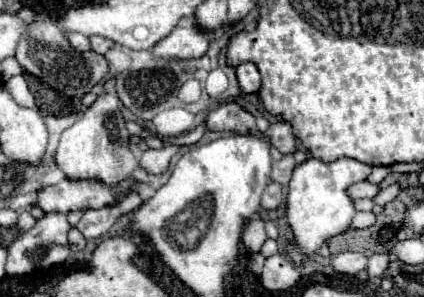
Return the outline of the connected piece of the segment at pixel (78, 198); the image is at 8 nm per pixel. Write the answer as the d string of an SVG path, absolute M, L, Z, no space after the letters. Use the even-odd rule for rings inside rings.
M60 181L56 185L42 187L36 195L36 207L40 207L44 213L50 211L76 211L76 209L100 209L114 201L116 191L124 187L138 187L136 181L124 181L118 187L106 187L104 183L96 181Z

